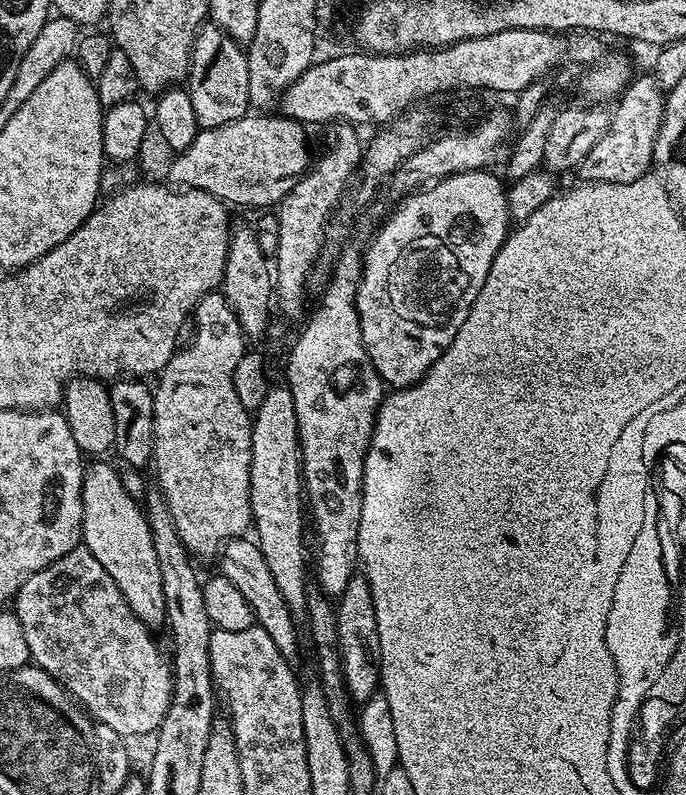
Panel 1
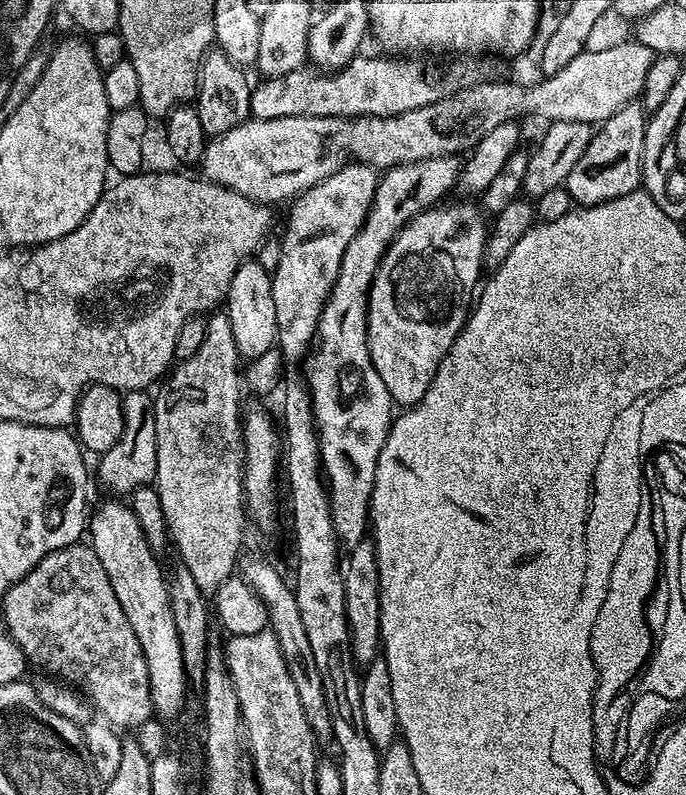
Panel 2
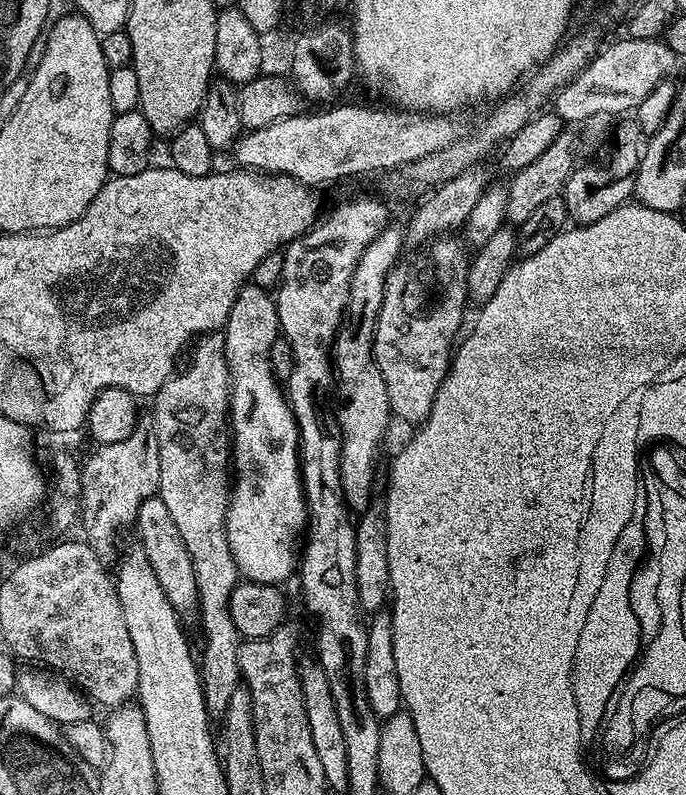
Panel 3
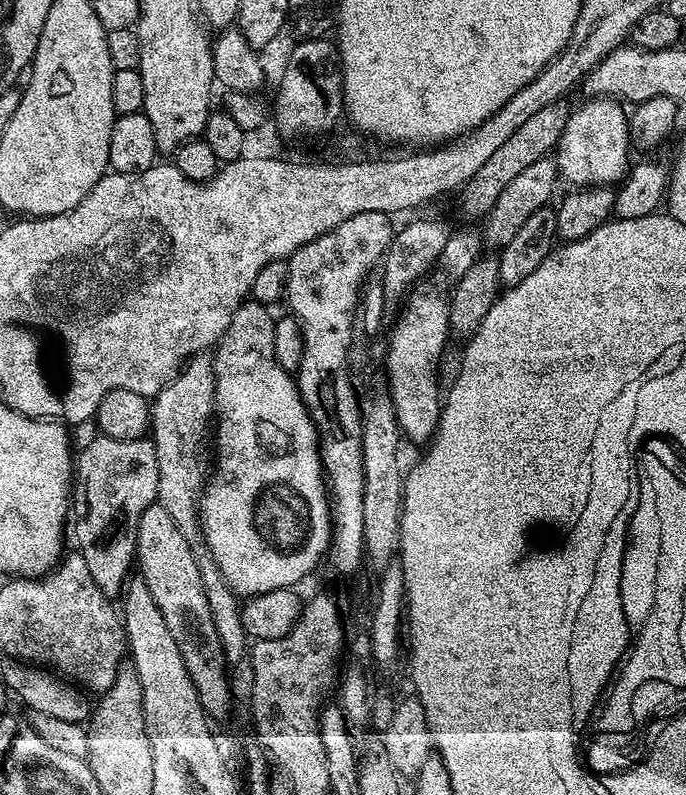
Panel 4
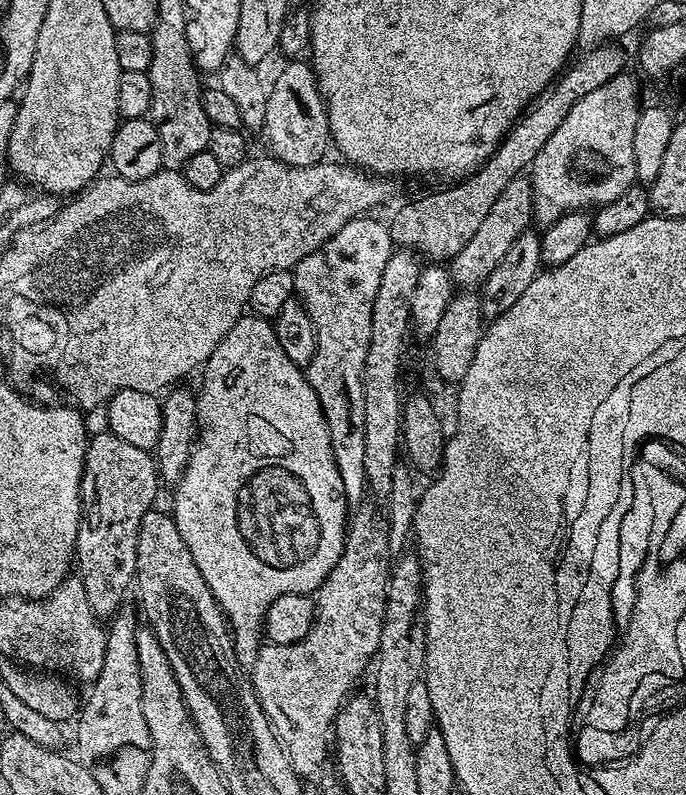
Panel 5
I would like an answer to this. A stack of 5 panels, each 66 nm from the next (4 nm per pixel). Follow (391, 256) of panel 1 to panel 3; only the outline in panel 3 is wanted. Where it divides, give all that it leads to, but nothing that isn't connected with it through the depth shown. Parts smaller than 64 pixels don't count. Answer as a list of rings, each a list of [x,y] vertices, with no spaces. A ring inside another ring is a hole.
[[[445,234],[397,259],[396,265],[384,279],[382,310],[378,310],[372,353],[386,384],[389,410],[397,421],[405,420],[406,423],[412,424],[411,426],[423,424],[434,406],[438,390],[444,385],[454,355],[454,345],[461,335],[460,323],[464,320],[464,303],[468,304],[470,300],[467,290],[469,259],[470,252],[463,239]]]

